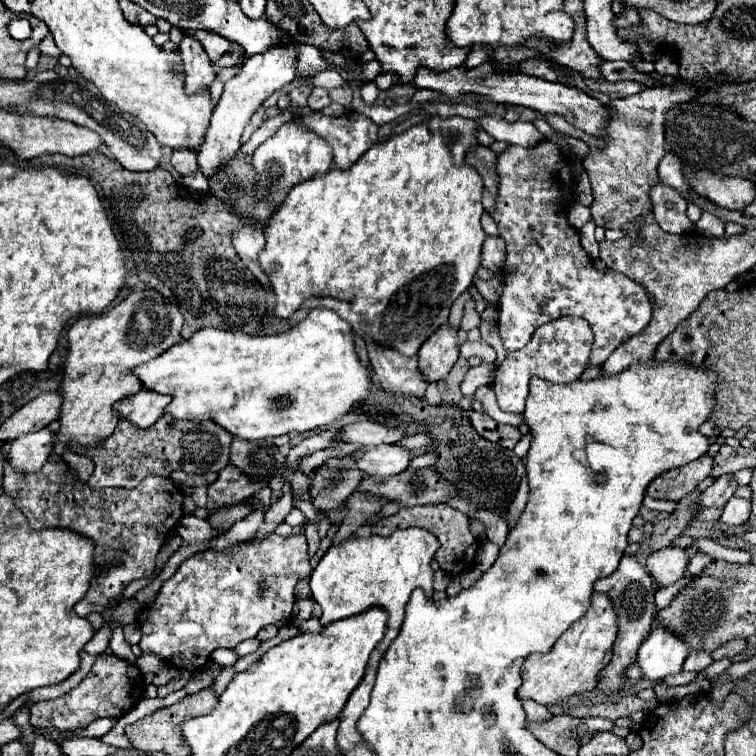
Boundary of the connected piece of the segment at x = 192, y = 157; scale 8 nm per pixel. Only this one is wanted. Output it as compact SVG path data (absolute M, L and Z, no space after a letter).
M173 150L171 164L181 176L193 174L197 170L197 152L193 152L193 150Z

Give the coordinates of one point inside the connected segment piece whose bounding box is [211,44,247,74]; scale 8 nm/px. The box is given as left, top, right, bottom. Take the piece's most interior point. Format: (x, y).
(235, 58)

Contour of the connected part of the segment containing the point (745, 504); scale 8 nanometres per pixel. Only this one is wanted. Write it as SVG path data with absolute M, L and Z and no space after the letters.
M731 498L729 504L723 506L723 514L721 514L721 522L723 524L745 524L749 520L751 514L751 504L749 500L741 500L741 498Z

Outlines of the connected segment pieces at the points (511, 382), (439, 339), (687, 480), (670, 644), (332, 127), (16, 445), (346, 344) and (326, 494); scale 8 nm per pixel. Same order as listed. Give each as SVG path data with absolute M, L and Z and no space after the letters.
M565 316L557 318L545 326L539 326L535 334L531 336L529 344L517 352L509 352L501 366L497 368L495 380L493 380L493 390L497 394L499 408L503 412L523 412L525 406L525 396L527 396L527 384L533 376L539 376L547 382L553 384L569 384L581 376L581 372L587 366L589 352L591 352L591 328L587 326L585 320Z
M443 324L419 350L419 370L427 382L443 380L459 356L457 330Z
M705 454L695 462L669 470L669 472L661 474L659 478L655 478L649 484L647 494L657 500L675 500L677 502L683 496L687 496L689 492L693 492L697 488L697 484L709 476L711 466L713 466L713 458Z
M655 626L637 652L637 666L641 668L641 676L645 680L657 684L663 682L665 676L681 672L687 656L687 644L683 644L669 630Z
M311 112L309 116L299 116L299 120L307 130L315 132L331 144L333 168L339 170L347 170L377 142L379 126L359 112L347 112L339 118Z
M49 428L25 434L5 446L5 458L21 474L35 474L53 452L53 432Z
M327 308L311 310L297 326L275 336L247 336L241 332L201 328L189 340L171 346L161 356L135 366L131 372L139 378L143 388L171 396L165 414L175 420L211 420L233 436L245 440L307 432L335 422L347 416L347 412L365 398L373 378L373 370L365 368L355 354L349 324Z
M345 458L327 460L321 466L321 472L317 472L317 476L313 476L313 486L311 486L309 494L311 494L313 506L317 510L335 510L335 508L339 508L341 502L345 502L357 490L359 480L363 478L361 472L357 472L357 468L341 468L341 460L345 460Z

